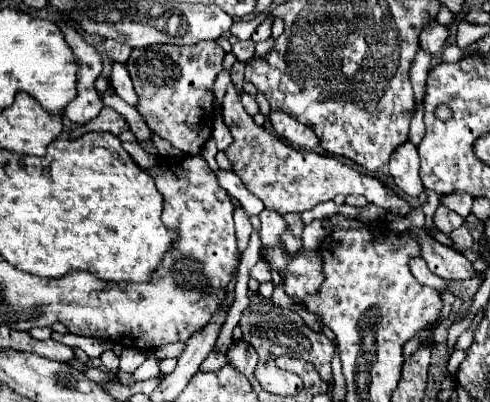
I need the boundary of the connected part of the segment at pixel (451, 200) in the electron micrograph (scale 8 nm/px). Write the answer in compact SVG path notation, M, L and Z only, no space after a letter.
M451 192L441 196L439 200L441 206L449 206L453 212L457 212L463 218L471 212L471 202L473 202L473 196L469 196L467 192Z

